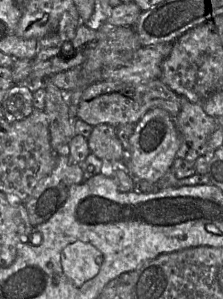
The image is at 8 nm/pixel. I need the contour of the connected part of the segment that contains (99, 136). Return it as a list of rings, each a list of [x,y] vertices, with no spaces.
[[[107,124],[93,126],[87,140],[91,153],[101,160],[112,163],[126,162],[127,151],[117,137],[115,127]]]

